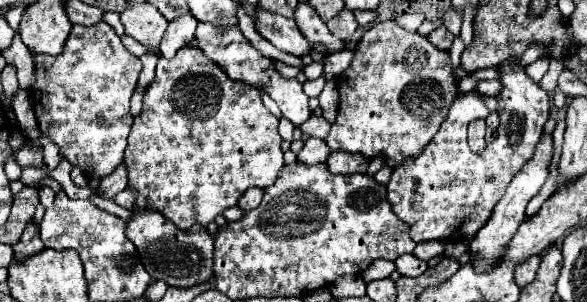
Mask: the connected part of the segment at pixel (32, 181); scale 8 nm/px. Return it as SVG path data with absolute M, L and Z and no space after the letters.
M23 167L23 173L19 177L19 181L25 187L41 187L41 181L49 177L47 175L47 167Z

